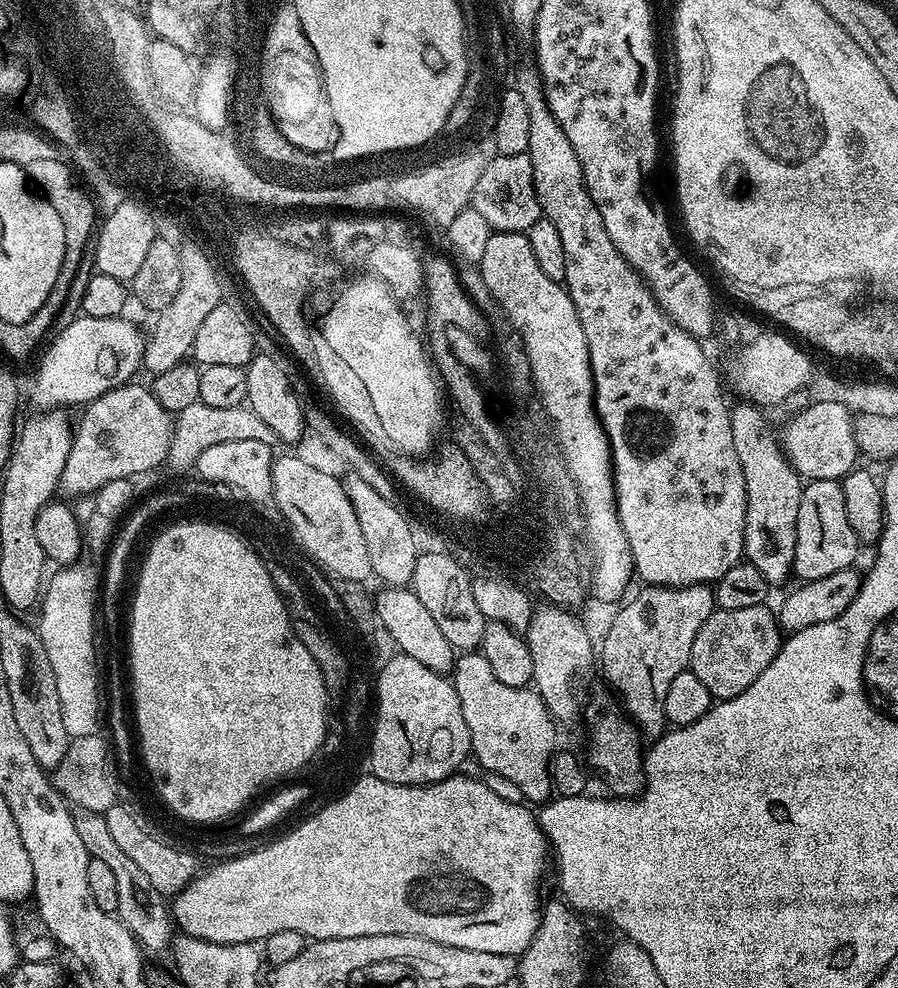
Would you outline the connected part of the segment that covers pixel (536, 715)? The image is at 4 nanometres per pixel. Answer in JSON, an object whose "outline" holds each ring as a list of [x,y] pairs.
{"outline":[[[480,650],[457,655],[450,679],[462,702],[462,718],[466,718],[466,726],[470,730],[471,755],[474,760],[476,756],[477,762],[484,767],[485,773],[493,772],[502,774],[502,778],[510,778],[510,782],[518,786],[521,797],[525,801],[533,800],[528,802],[536,806],[543,805],[553,795],[550,762],[552,753],[558,748],[556,744],[558,725],[548,713],[548,707],[544,705],[542,698],[531,687],[515,688],[500,682],[490,662]]]}

